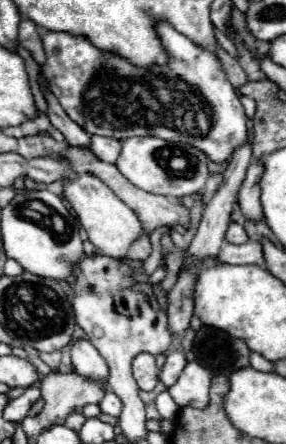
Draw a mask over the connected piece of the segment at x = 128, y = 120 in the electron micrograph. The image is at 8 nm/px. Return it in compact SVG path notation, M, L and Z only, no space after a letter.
M169 23L155 25L157 35L163 41L171 61L163 67L153 65L147 69L133 67L121 57L107 55L95 49L85 37L73 37L69 33L49 31L43 35L43 47L47 51L47 63L43 73L51 83L51 91L65 109L65 113L91 135L103 135L113 139L129 139L135 135L153 135L173 143L187 143L203 151L215 163L229 163L235 149L247 141L247 117L239 95L227 81L227 75L219 63L219 57L207 49L197 47L185 35L177 33Z

